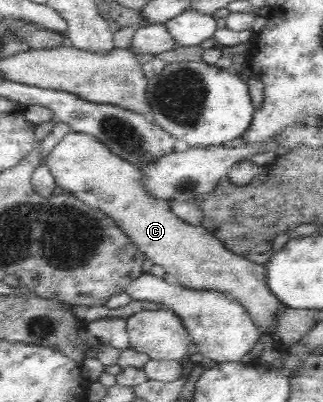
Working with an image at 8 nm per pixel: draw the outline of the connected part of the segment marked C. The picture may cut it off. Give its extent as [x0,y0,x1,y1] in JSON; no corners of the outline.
[46,132,287,336]

